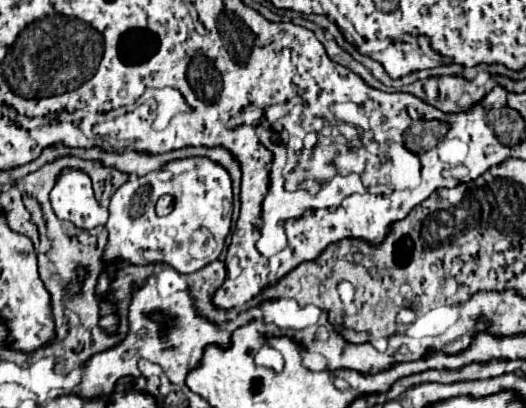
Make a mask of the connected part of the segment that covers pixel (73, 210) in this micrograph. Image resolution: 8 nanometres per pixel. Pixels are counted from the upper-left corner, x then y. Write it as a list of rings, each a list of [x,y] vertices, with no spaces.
[[[64,170],[50,192],[56,216],[74,222],[78,228],[80,228],[80,204],[84,204],[84,188],[90,188],[90,178],[84,172]]]

